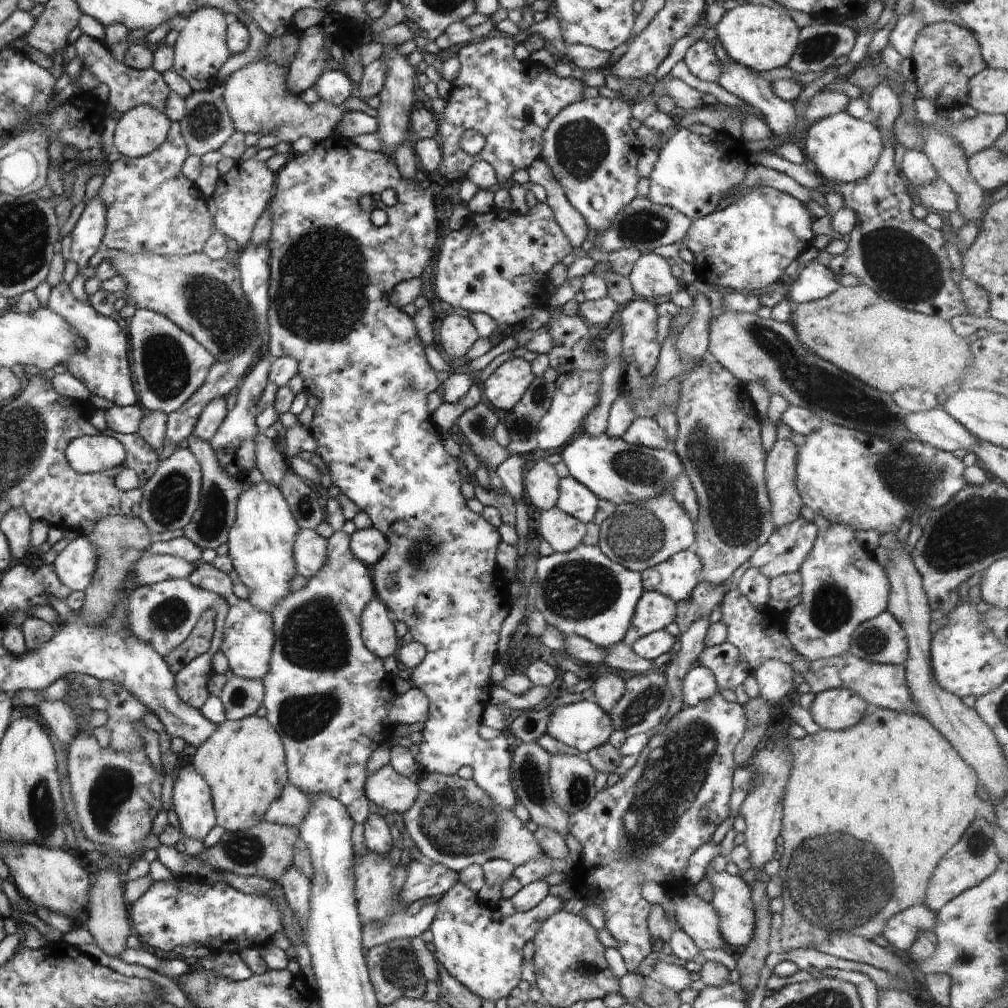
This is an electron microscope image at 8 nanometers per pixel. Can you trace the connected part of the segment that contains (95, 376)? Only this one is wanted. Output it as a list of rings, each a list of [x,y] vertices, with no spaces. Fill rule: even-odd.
[[[60,281],[59,285],[51,288],[51,293],[48,299],[47,307],[55,313],[63,316],[72,326],[72,328],[85,338],[87,345],[84,351],[77,351],[64,365],[68,368],[68,372],[78,378],[86,385],[91,395],[102,396],[110,402],[114,402],[119,407],[128,405],[136,405],[136,392],[132,386],[132,378],[130,378],[130,364],[128,364],[128,338],[124,332],[120,332],[118,324],[111,318],[98,314],[94,307],[88,301],[76,298],[65,281]]]

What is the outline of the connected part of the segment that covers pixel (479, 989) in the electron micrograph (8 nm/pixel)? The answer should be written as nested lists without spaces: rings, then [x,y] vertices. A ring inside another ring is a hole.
[[[458,882],[442,895],[436,918],[429,926],[435,958],[440,967],[482,1000],[495,1003],[500,998],[507,998],[522,980],[522,947],[533,940],[545,920],[563,910],[563,904],[560,897],[548,893],[534,908],[502,916],[496,907],[482,902],[477,893]]]

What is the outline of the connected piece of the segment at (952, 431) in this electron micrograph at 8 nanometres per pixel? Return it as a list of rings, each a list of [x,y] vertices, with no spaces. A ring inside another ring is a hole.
[[[940,406],[936,409],[905,413],[903,423],[906,430],[919,441],[949,453],[962,449],[966,453],[973,452],[971,448],[978,441],[965,426]]]

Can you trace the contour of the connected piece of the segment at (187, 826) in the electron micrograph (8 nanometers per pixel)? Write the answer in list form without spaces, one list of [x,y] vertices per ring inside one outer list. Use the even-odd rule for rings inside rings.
[[[190,762],[174,778],[172,797],[181,830],[188,838],[203,841],[217,825],[210,787]]]

